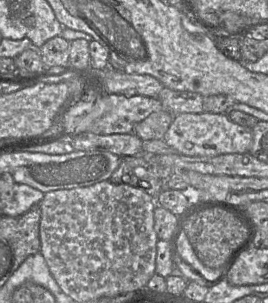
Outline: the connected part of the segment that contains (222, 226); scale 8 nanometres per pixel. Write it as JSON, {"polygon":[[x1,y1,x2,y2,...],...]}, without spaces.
{"polygon":[[219,207,194,213,183,226,177,240,177,254,188,263,202,279,215,284,227,258,239,249,247,239,247,228,233,213]]}

